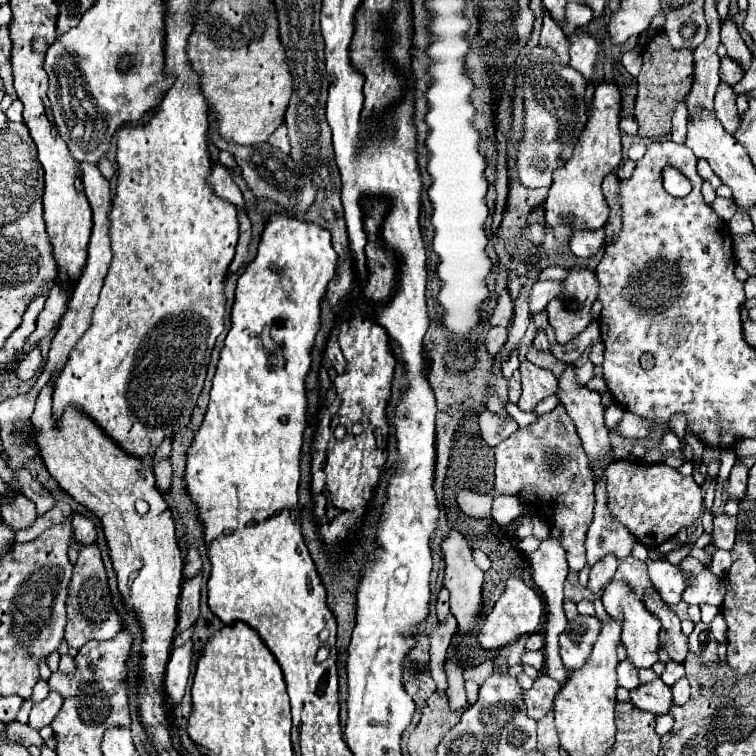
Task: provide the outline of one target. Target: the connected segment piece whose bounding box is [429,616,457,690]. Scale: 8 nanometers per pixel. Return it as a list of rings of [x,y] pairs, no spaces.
[[[453,616],[447,618],[447,622],[439,622],[433,630],[431,638],[431,660],[429,660],[429,670],[431,678],[437,684],[437,690],[447,690],[447,674],[445,674],[445,656],[447,656],[447,646],[451,642],[451,636],[457,630],[457,622]]]

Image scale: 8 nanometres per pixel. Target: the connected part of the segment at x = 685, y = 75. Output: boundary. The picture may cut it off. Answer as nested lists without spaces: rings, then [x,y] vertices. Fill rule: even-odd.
[[[657,34],[643,52],[643,68],[637,76],[637,104],[633,112],[639,122],[637,136],[659,138],[671,134],[671,118],[675,106],[687,98],[691,84],[693,84],[693,52],[673,50],[665,34]]]

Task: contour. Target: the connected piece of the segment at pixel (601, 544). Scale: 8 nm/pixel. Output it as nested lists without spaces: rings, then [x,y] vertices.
[[[605,476],[595,484],[595,518],[589,526],[585,548],[587,548],[587,564],[593,566],[607,554],[613,554],[617,560],[623,560],[631,554],[635,536],[621,526],[607,510],[607,492],[605,492]]]

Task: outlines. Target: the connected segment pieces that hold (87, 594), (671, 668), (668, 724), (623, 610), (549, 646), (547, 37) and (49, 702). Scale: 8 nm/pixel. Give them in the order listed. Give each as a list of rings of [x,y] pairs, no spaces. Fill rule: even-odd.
[[[97,544],[81,546],[79,560],[73,566],[73,578],[69,584],[67,596],[67,626],[65,626],[65,642],[71,648],[81,648],[89,640],[111,640],[117,632],[123,630],[121,618],[117,616],[111,604],[111,592],[107,586],[107,576],[101,560],[101,550]]]
[[[667,662],[667,668],[665,668],[665,672],[661,674],[661,680],[665,682],[665,684],[669,684],[669,686],[673,686],[681,676],[685,674],[685,670],[683,670],[683,664],[679,664],[679,662]]]
[[[671,714],[657,716],[657,728],[655,728],[655,732],[657,732],[659,736],[665,736],[667,732],[671,732],[671,728],[673,728],[673,716],[671,716]]]
[[[613,580],[605,590],[603,590],[603,606],[611,618],[617,618],[621,622],[621,640],[627,650],[627,658],[637,666],[637,668],[651,668],[659,660],[659,630],[661,624],[657,618],[645,608],[645,604],[633,594],[633,590],[625,582]]]
[[[553,532],[547,540],[541,542],[539,550],[533,552],[529,556],[529,562],[531,562],[531,568],[533,568],[533,582],[535,586],[543,592],[543,598],[545,598],[545,606],[547,606],[547,622],[545,622],[545,630],[543,630],[543,636],[545,636],[545,646],[543,646],[543,654],[545,654],[545,674],[551,676],[553,680],[557,680],[559,684],[565,684],[565,678],[569,676],[569,670],[563,666],[561,662],[561,656],[559,656],[559,634],[565,630],[567,626],[567,618],[563,614],[563,582],[567,578],[567,560],[565,560],[565,550],[561,546],[561,540],[559,540],[559,534]]]
[[[545,12],[545,18],[543,18],[543,30],[541,30],[539,44],[553,48],[557,58],[561,58],[561,62],[565,62],[565,64],[569,62],[569,42],[567,42],[567,36],[561,30],[561,26],[547,12]]]
[[[49,692],[49,696],[43,702],[33,706],[29,714],[29,726],[33,726],[33,730],[41,730],[49,726],[57,716],[57,712],[61,710],[61,704],[63,704],[63,698],[57,692]]]

